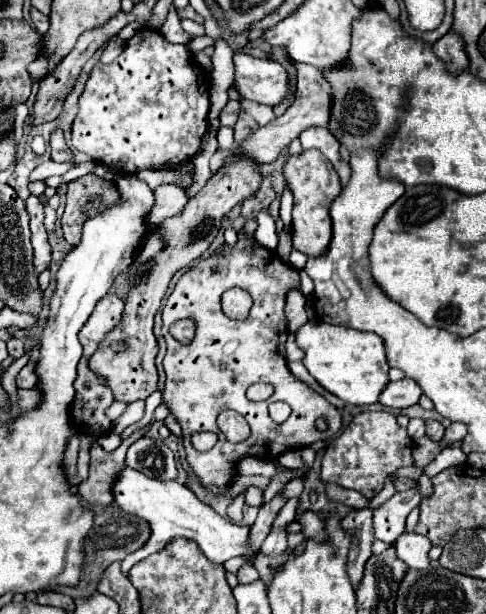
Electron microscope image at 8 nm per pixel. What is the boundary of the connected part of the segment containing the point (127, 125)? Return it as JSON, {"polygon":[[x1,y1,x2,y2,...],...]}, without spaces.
{"polygon":[[141,28,131,40,125,42,125,50,121,52,121,56,111,62,111,64,97,64,91,74,89,74,89,80,85,84,85,90,83,94,79,96,79,114,75,116,75,122,73,122,73,146,87,154,93,162,97,164,103,164,103,166,109,166,111,170,115,172,127,172,127,174,133,174,137,170,145,170,145,168,151,168,151,170,163,170,163,168,173,168,177,164,181,164,183,160,187,160,187,156,195,156,199,146,201,146,201,140,209,128,209,120,207,120,207,114,209,114,209,86,205,82,205,76,201,72,201,68,197,66,195,62,195,56,187,50,185,44,171,44,163,38,161,32,157,30,151,30,151,28]]}

